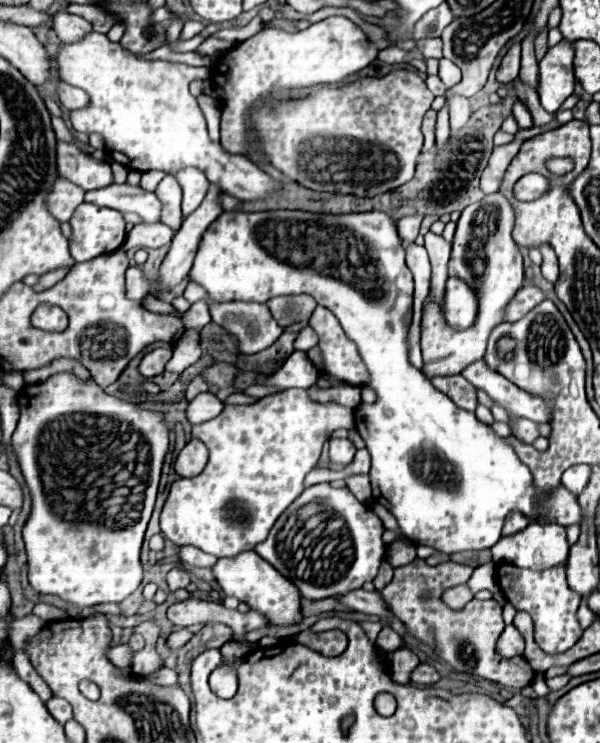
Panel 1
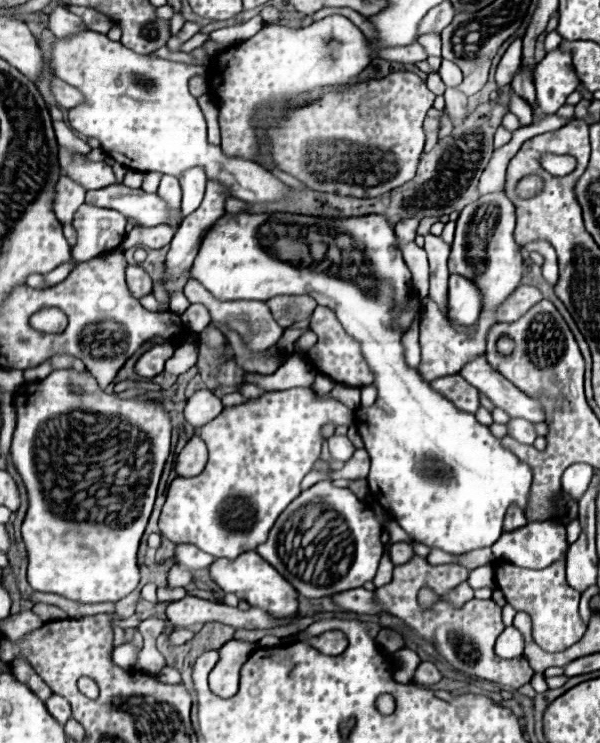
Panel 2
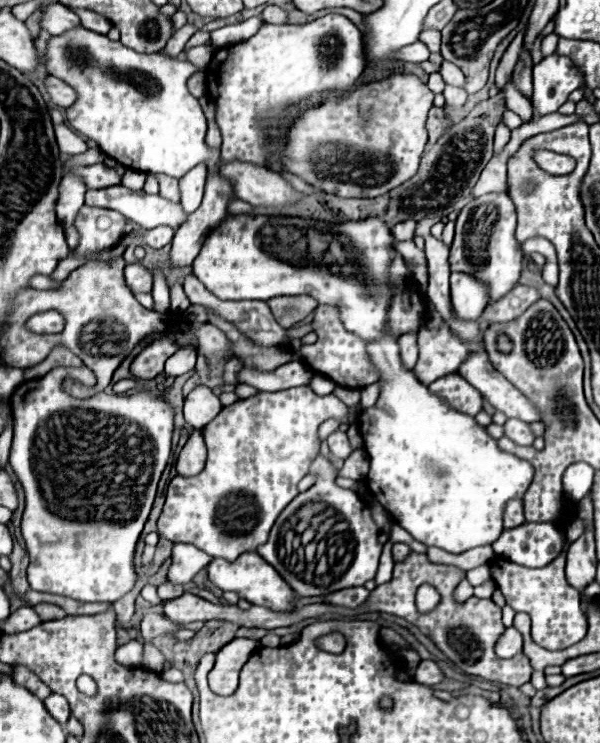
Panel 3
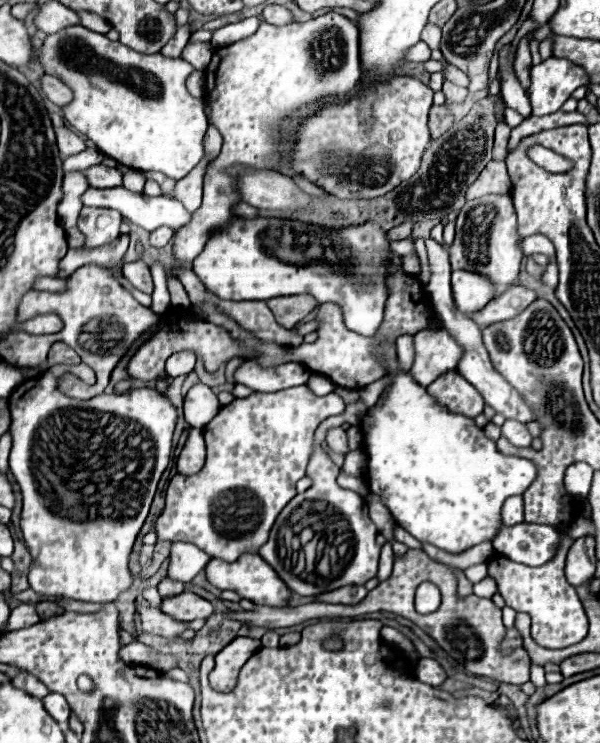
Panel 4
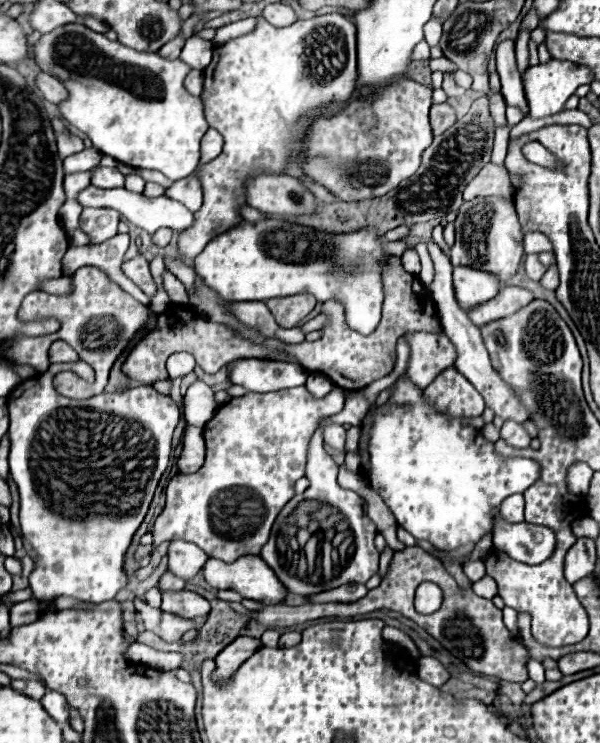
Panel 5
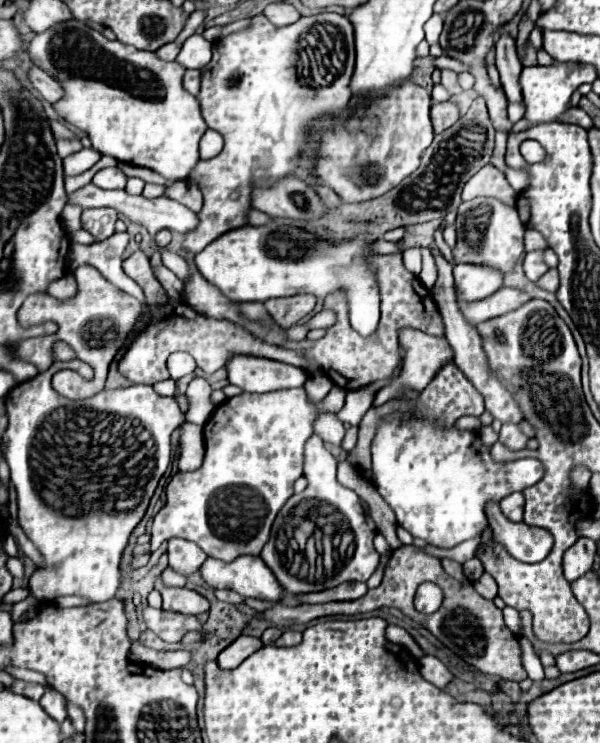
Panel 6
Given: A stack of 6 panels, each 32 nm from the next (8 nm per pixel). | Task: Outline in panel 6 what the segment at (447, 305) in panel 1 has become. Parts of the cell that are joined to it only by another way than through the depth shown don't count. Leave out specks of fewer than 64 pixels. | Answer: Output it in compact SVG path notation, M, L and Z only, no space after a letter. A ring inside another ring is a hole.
M476 264L454 266L454 284L462 300L484 300L502 288L502 274Z

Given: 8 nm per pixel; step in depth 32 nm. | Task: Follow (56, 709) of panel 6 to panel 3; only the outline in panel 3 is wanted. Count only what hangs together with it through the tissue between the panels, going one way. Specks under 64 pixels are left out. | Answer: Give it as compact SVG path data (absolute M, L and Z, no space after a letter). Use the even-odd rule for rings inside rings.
M50 694L46 700L46 710L60 722L60 724L66 724L68 718L70 718L70 706L66 702L64 696L58 696L58 694Z

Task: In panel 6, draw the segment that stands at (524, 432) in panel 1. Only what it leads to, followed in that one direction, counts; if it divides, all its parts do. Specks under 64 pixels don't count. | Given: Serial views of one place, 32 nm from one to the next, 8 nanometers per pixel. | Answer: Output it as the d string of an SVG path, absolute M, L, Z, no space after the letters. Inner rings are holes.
M504 424L500 430L500 442L510 450L522 450L528 444L528 436L518 428L518 424Z

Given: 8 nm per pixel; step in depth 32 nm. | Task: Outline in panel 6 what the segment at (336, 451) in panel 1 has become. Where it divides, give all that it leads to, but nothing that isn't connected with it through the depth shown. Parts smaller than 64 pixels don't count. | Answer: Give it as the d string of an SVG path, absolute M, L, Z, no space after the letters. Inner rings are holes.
M320 414L316 418L314 432L320 434L324 442L334 444L334 446L342 446L342 440L344 440L344 434L346 434L342 422L338 422L334 414Z

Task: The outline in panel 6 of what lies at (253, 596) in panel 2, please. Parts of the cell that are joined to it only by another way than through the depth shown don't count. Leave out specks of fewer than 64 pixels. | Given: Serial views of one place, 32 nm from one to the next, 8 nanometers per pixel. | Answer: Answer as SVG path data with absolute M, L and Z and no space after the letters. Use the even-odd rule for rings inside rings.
M240 556L230 564L206 558L200 566L200 574L212 588L234 590L244 598L280 602L284 596L284 588L280 588L270 568L266 568L258 556Z

